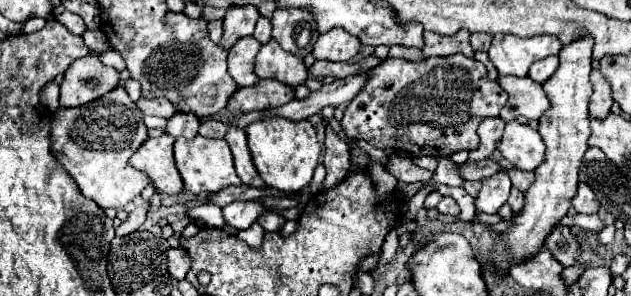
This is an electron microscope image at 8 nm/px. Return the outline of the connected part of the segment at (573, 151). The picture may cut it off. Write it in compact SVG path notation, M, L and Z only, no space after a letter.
M592 37L578 39L570 45L564 45L560 51L560 67L556 73L544 83L544 91L552 103L548 109L548 115L540 119L538 133L542 135L546 143L546 159L542 165L534 171L536 181L534 185L526 191L526 205L524 209L514 217L512 229L504 231L500 235L498 247L490 253L490 259L494 261L494 267L498 273L506 273L510 263L506 259L506 247L512 249L516 259L526 259L534 255L546 235L558 225L558 221L566 215L572 197L576 195L578 187L578 169L582 163L582 155L588 149L588 137L590 137L590 119L588 119L588 99L592 95L592 85L590 85L590 61L592 61Z

